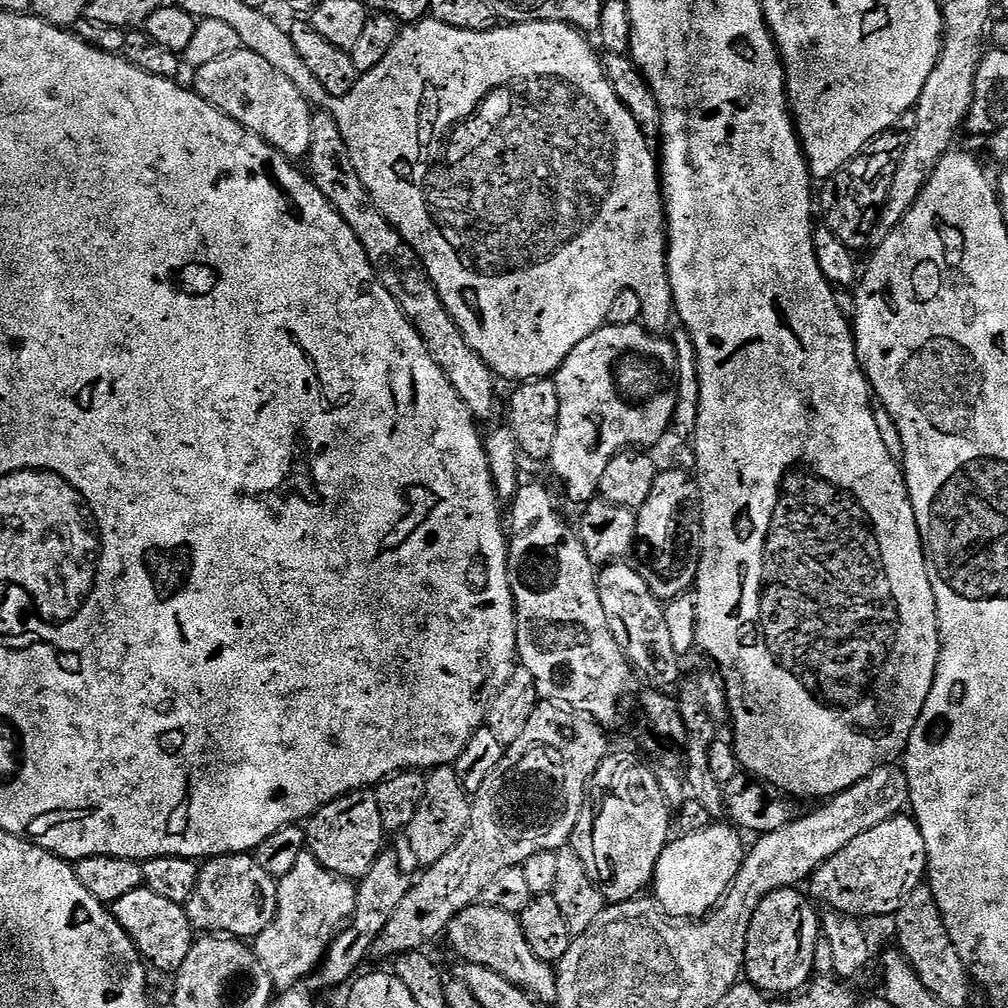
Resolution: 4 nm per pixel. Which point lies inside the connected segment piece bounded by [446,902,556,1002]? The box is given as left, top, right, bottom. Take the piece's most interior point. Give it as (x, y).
(483, 935)

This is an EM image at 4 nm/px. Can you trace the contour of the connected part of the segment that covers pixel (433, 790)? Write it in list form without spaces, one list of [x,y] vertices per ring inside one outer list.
[[[445,766],[431,769],[427,773],[426,794],[422,794],[422,802],[418,806],[418,814],[414,814],[414,822],[406,830],[408,848],[416,855],[420,866],[427,866],[438,862],[445,854],[450,854],[454,846],[466,834],[466,826],[470,822],[472,801],[470,793],[460,784],[456,777],[455,767]]]

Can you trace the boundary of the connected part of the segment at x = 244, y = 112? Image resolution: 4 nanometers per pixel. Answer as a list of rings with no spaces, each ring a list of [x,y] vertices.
[[[241,46],[234,54],[226,54],[215,62],[206,62],[206,66],[195,69],[196,76],[190,81],[191,87],[197,96],[200,96],[210,106],[214,106],[224,116],[234,118],[245,128],[247,132],[253,132],[256,136],[273,138],[272,136],[300,136],[306,138],[312,132],[312,117],[314,115],[313,105],[309,104],[307,98],[294,87],[294,82],[274,70],[266,58],[254,54],[246,47]]]

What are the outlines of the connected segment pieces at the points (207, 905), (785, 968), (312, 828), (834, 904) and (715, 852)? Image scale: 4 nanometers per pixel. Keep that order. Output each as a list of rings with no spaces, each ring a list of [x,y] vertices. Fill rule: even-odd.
[[[233,854],[231,856],[214,856],[211,857],[201,867],[200,877],[198,878],[198,886],[194,890],[194,894],[190,898],[190,902],[186,905],[188,917],[192,923],[193,929],[200,934],[223,934],[229,938],[255,938],[262,934],[262,930],[266,930],[266,926],[270,926],[270,922],[274,922],[276,917],[276,886],[277,881],[270,878],[270,874],[266,874],[266,870],[262,870],[262,866],[258,866],[255,855],[252,854]]]
[[[783,888],[762,898],[758,910],[752,915],[748,941],[744,947],[743,971],[746,973],[747,982],[776,998],[788,998],[807,989],[814,976],[812,967],[816,964],[816,943],[819,945],[822,940],[822,920],[818,912],[816,916],[815,910],[812,909],[813,901],[801,892],[796,888]]]
[[[375,791],[347,792],[334,802],[322,806],[306,821],[306,848],[326,870],[344,876],[353,882],[370,874],[370,866],[386,851],[386,833],[382,826],[382,814],[378,810]]]
[[[901,814],[874,826],[874,830],[866,830],[866,834],[858,834],[854,842],[842,846],[834,858],[816,868],[806,888],[813,901],[821,900],[828,904],[824,906],[843,916],[892,918],[906,898],[922,887],[927,875],[926,838],[922,838],[922,830],[911,815]]]
[[[713,822],[706,830],[681,835],[681,840],[673,839],[668,843],[652,876],[651,887],[656,888],[656,903],[677,920],[707,916],[724,899],[746,855],[746,844],[740,841],[739,835],[741,833],[735,827]]]

